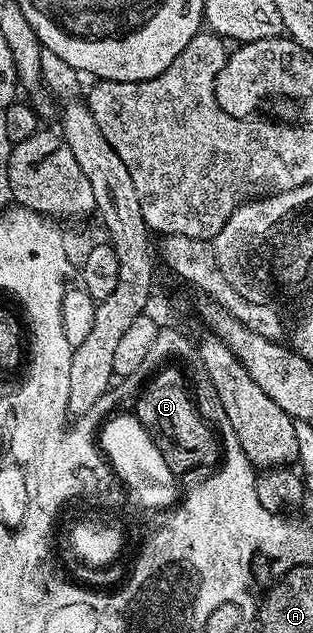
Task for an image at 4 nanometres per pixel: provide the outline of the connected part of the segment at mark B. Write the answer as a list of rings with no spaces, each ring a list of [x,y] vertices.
[[[160,367],[143,384],[133,412],[150,433],[167,466],[177,476],[183,476],[183,473],[199,466],[207,468],[214,465],[220,459],[221,446],[214,429],[195,409],[188,377],[169,367]]]

